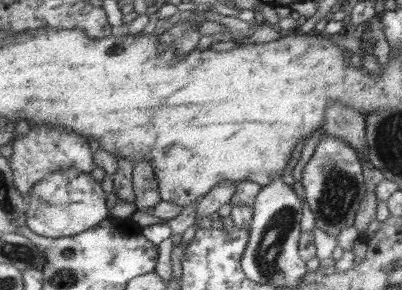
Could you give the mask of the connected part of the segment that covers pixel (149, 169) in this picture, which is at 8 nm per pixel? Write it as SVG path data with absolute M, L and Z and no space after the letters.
M137 161L134 163L132 183L137 211L151 211L155 205L162 201L158 193L154 168L149 161Z

